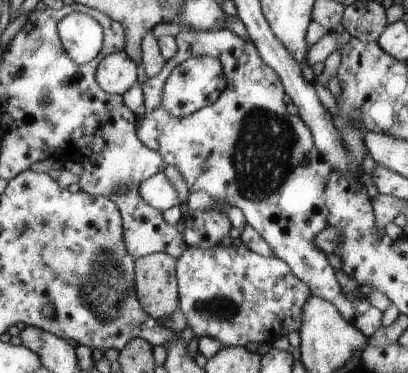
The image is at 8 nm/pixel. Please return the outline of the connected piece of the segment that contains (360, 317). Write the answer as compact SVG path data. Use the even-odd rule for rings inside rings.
M193 30L189 32L180 32L178 35L176 35L176 40L178 43L178 50L175 54L175 57L172 57L169 61L166 61L166 64L163 66L162 71L159 72L159 75L153 76L152 78L147 78L141 83L141 88L144 95L143 105L145 107L145 111L143 111L143 115L136 116L136 134L139 138L139 141L141 141L144 146L147 146L149 149L159 153L159 155L161 155L167 164L178 167L181 175L183 175L183 179L185 180L189 192L205 190L213 199L221 198L227 203L230 203L232 206L238 207L243 212L246 223L249 224L268 243L269 247L271 247L274 255L277 258L281 258L283 261L287 262L287 265L289 265L291 271L301 281L303 281L305 285L307 285L311 294L315 294L316 296L322 297L324 300L333 303L345 321L348 321L351 325L354 325L355 329L358 329L365 337L371 337L371 335L373 335L373 333L375 333L375 331L377 331L377 329L382 326L382 317L384 313L378 308L375 308L373 305L369 304L365 298L357 297L354 301L347 299L346 294L339 285L339 281L337 281L335 278L335 271L333 271L334 267L331 267L327 256L318 246L313 243L313 237L329 226L327 221L328 211L324 189L327 183L327 178L333 169L331 164L328 162L328 159L325 159L325 156L317 149L311 130L307 127L307 124L298 115L291 115L287 112L287 105L283 102L283 95L285 95L285 91L283 84L279 79L278 73L275 73L275 70L272 67L269 67L261 59L258 49L255 47L255 44L251 39L243 39L243 37L239 37L239 35L231 32L230 30ZM190 56L211 56L216 60L219 60L225 76L226 88L222 91L221 95L216 98L214 102L212 102L211 105L203 106L201 109L195 110L187 117L178 118L173 114L167 113L166 109L163 109L161 102L162 91L165 80L168 78L171 70L180 61L188 60Z

